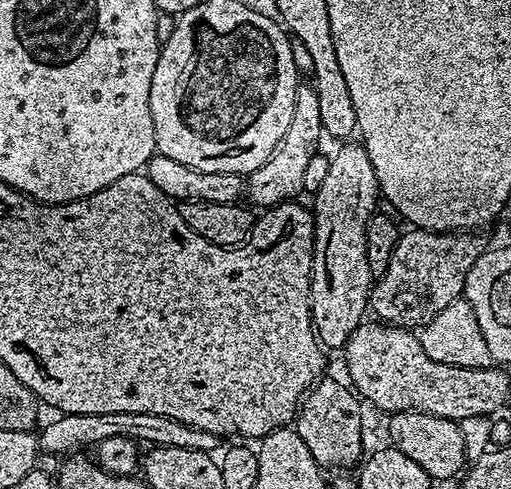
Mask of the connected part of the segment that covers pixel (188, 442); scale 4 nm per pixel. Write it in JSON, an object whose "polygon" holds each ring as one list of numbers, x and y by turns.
{"polygon":[[64,413,56,416,56,421,47,425,47,449,51,453,70,454,79,447,94,447,100,441,113,439,113,435,125,435,130,441,142,443,147,447,185,447,202,453,210,453,221,444,220,438,209,431,201,431,192,425,169,419,165,415,152,413]]}

